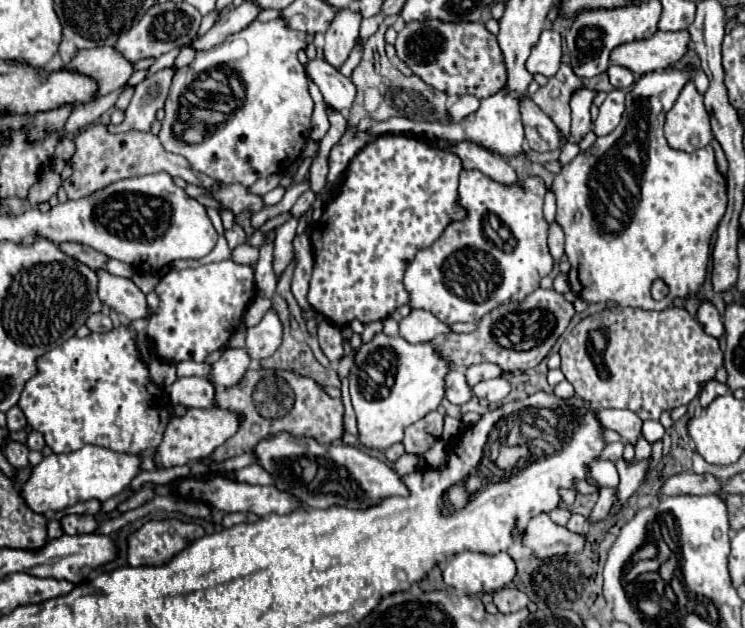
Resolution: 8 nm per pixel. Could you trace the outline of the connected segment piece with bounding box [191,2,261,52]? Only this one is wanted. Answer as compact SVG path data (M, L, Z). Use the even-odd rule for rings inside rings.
M243 2L239 8L233 8L227 14L221 14L207 34L193 40L191 48L201 52L201 50L209 50L209 48L221 44L229 34L241 32L241 28L247 28L259 12L261 12L261 8L257 8L257 4Z

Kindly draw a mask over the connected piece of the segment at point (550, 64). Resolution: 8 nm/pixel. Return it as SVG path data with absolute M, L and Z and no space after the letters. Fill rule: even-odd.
M543 30L539 42L531 48L525 68L531 74L543 74L547 78L555 76L561 64L561 36L555 30Z

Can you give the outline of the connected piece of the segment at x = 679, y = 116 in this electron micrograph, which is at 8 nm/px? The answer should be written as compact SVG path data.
M693 82L685 84L675 106L665 116L663 126L667 144L673 150L695 152L713 140L709 128L709 114L703 106L703 96L697 92Z

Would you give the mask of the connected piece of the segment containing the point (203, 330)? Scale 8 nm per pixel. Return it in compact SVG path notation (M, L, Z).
M221 260L201 268L171 270L159 280L155 292L159 296L159 308L145 330L155 356L175 364L183 360L203 362L211 352L219 350L241 324L247 304L257 294L255 268Z

